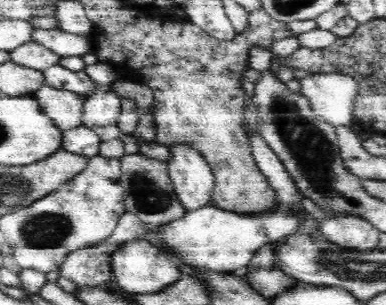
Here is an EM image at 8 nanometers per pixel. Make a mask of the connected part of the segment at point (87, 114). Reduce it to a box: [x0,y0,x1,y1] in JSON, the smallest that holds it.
[81,91,121,129]

